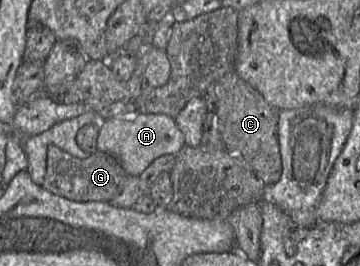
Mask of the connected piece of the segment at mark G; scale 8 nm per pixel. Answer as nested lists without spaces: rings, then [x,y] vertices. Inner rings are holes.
[[[50,145],[47,151],[46,174],[41,186],[55,195],[76,202],[110,202],[121,191],[127,177],[127,173],[113,155],[97,151],[88,158],[79,159]]]

